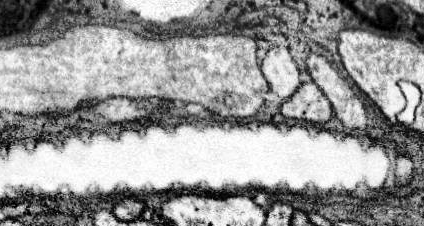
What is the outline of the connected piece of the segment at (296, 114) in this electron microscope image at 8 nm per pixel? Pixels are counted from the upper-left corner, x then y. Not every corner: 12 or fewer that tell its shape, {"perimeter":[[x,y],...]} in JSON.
{"perimeter":[[313,82],[281,106],[285,118],[321,126],[333,118]]}

